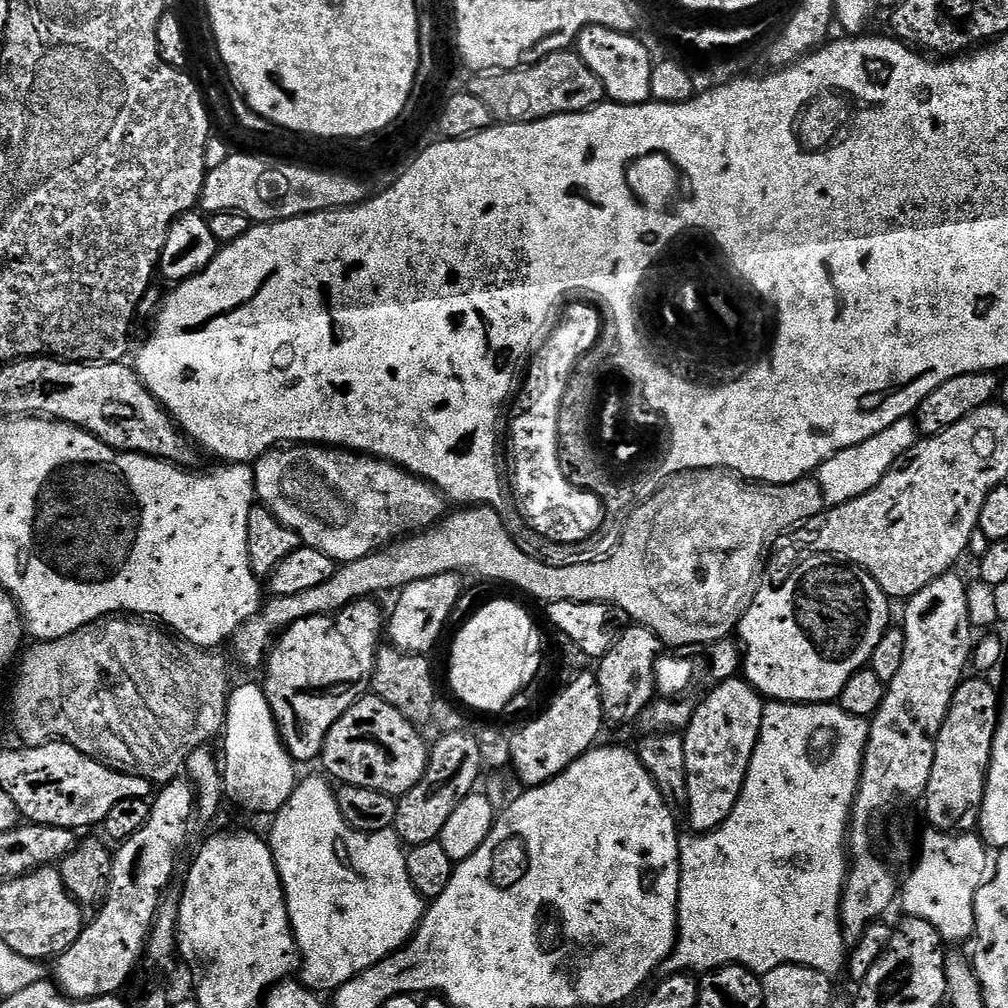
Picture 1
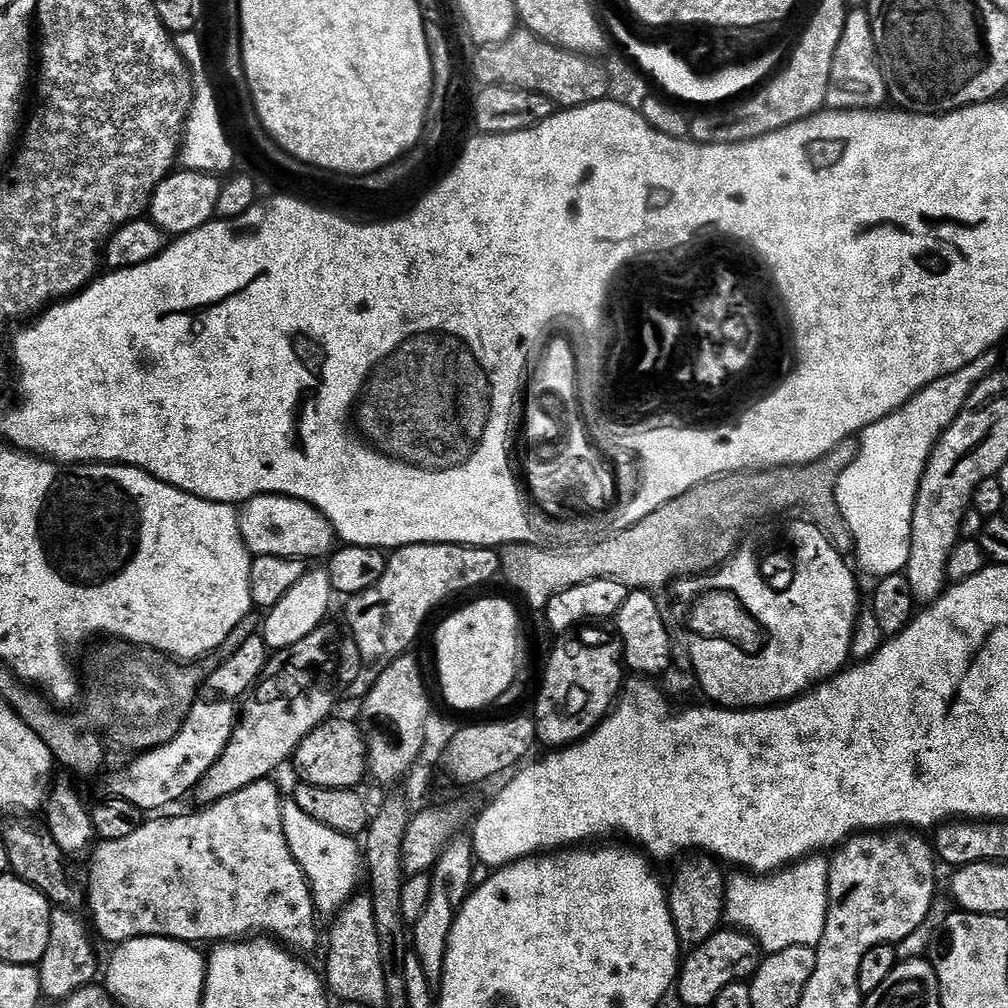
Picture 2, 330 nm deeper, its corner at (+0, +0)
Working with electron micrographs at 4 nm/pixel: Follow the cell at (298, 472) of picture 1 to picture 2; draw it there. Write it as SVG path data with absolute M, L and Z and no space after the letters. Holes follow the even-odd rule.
M261 494L253 500L243 501L238 515L240 537L244 539L244 544L253 557L295 556L309 558L308 556L320 555L323 557L333 547L334 533L332 527L328 525L328 520L314 506L301 500L295 500L289 496Z

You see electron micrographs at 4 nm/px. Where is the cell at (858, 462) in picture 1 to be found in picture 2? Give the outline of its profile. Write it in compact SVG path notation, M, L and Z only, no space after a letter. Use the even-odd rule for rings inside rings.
M993 350L974 358L970 366L958 370L949 376L943 376L926 386L917 396L911 396L901 408L894 410L886 418L874 422L870 427L859 433L860 449L858 458L842 470L842 478L838 478L836 497L838 510L842 510L842 518L846 518L846 526L850 526L852 543L854 545L855 563L860 563L859 571L871 578L882 576L899 576L908 567L910 558L910 542L912 541L912 519L914 518L914 502L918 494L920 479L932 448L938 438L958 418L958 414L968 403L968 397L974 389L993 372L1001 367L999 351Z

